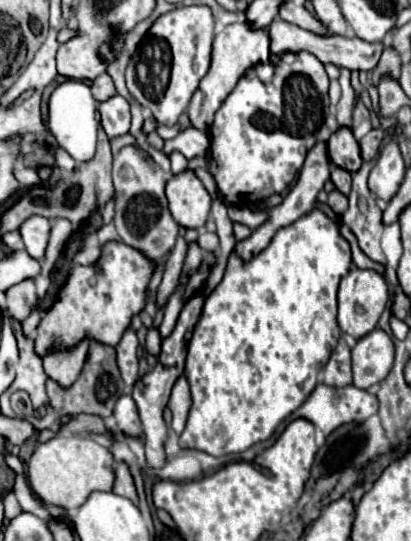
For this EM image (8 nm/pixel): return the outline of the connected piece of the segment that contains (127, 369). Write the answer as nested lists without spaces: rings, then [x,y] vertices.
[[[129,327],[123,333],[123,339],[117,343],[117,365],[127,387],[133,387],[137,381],[137,335]]]

